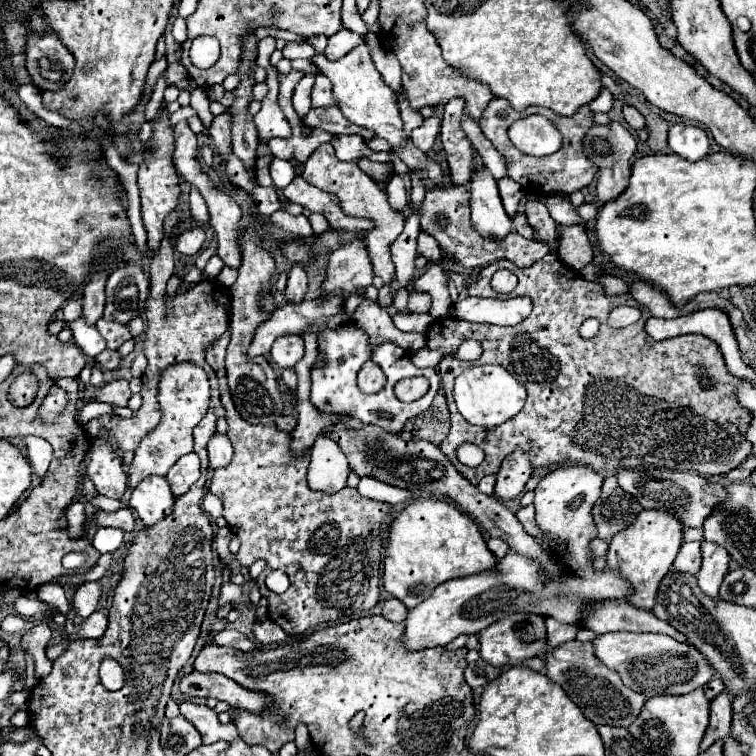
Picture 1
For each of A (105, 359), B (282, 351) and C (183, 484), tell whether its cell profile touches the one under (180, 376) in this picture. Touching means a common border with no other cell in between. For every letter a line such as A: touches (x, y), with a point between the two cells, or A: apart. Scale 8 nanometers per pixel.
A: apart
B: apart
C: touches (177, 460)

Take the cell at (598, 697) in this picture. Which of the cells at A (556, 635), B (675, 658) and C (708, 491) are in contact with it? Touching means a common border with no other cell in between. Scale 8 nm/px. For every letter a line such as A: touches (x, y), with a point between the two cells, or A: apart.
A: touches (561, 643)
B: touches (616, 672)
C: apart

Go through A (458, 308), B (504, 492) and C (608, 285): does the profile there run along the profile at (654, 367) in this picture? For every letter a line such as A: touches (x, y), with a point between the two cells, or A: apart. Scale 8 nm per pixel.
A: touches (508, 297)
B: touches (509, 454)
C: touches (608, 294)

